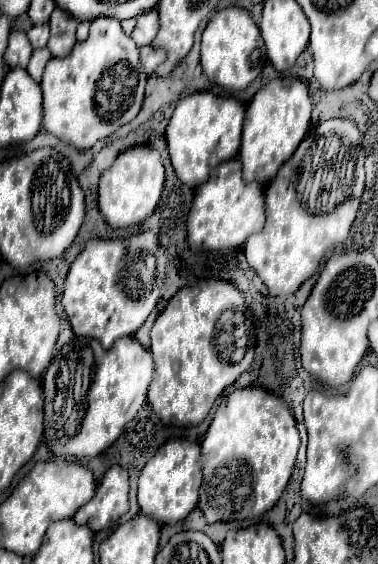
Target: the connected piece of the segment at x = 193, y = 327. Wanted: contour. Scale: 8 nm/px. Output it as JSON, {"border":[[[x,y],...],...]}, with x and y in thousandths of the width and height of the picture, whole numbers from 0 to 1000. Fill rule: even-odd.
{"border":[[[534,496],[466,518],[397,589],[410,660],[392,713],[429,748],[524,755],[545,741],[593,688],[661,656],[677,606],[667,574],[640,518],[603,496]]]}

